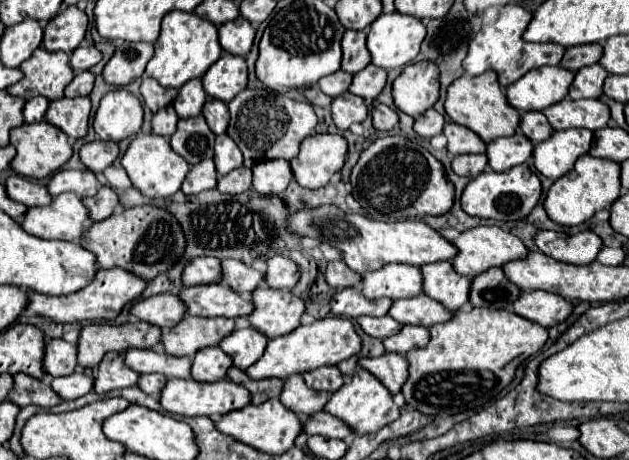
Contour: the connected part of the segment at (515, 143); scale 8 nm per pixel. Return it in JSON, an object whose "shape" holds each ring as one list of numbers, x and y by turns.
{"shape":[[515,132,513,136,489,142,485,154,495,172,505,172,517,164,523,164,533,154,533,144,527,136,523,136,523,132]]}

